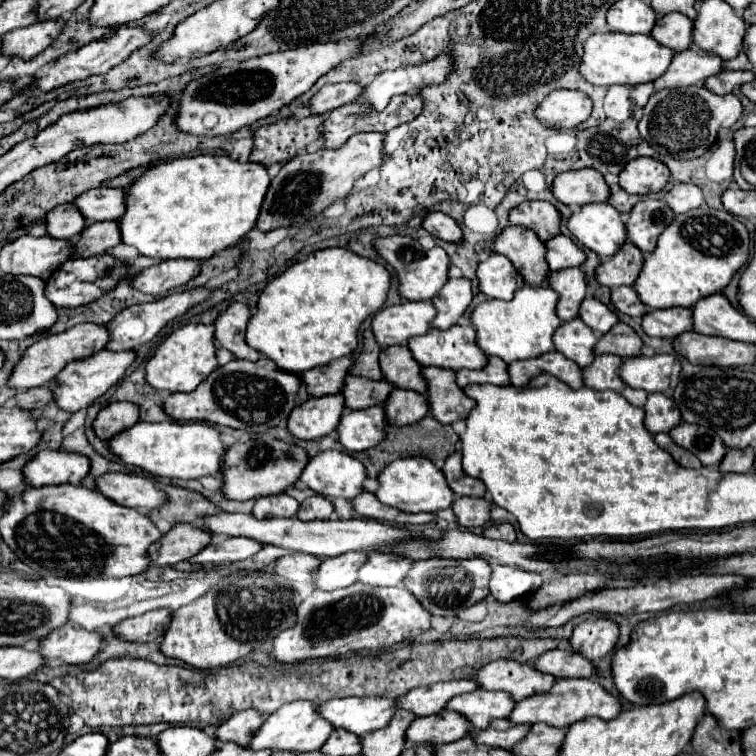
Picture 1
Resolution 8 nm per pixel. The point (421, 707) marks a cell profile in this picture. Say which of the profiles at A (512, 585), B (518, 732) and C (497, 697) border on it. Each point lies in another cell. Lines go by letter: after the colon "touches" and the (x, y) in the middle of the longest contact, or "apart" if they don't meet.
A: apart
B: apart
C: touches (460, 694)

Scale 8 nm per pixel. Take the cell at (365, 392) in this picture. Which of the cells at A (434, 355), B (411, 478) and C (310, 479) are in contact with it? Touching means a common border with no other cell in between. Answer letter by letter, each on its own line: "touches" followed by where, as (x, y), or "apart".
A: apart
B: apart
C: apart

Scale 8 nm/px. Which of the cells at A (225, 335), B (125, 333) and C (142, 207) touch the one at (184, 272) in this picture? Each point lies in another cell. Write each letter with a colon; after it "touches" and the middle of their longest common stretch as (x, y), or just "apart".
A: apart
B: touches (165, 294)
C: touches (182, 257)

